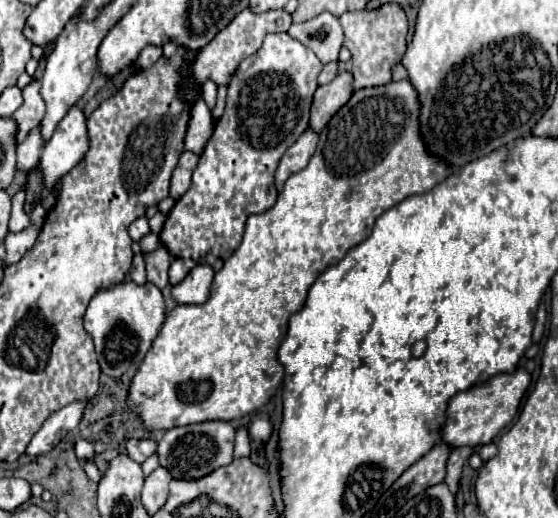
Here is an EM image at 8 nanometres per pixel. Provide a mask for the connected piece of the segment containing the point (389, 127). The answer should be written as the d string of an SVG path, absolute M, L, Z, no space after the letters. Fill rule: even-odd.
M409 79L355 91L349 103L343 105L319 133L319 145L309 165L287 179L277 203L247 219L243 241L223 263L221 271L215 273L207 303L177 305L167 315L129 383L129 411L141 417L147 431L167 431L215 419L241 419L261 409L275 395L283 379L277 349L287 335L289 317L303 309L315 279L327 267L339 263L351 247L367 239L379 215L405 197L431 191L431 187L441 183L449 173L451 167L427 155L419 139L419 101Z

